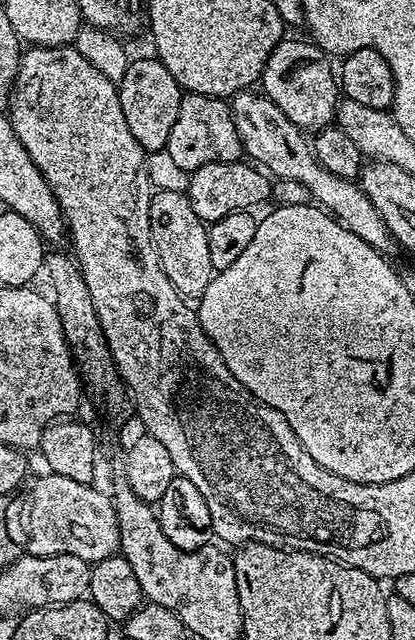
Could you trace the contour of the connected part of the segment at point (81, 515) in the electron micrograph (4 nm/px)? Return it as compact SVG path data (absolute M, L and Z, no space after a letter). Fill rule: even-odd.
M47 472L45 476L36 478L30 489L30 538L26 545L24 541L25 552L31 557L76 555L91 563L115 556L120 549L120 527L111 494L101 493L94 485L64 479L64 475Z

